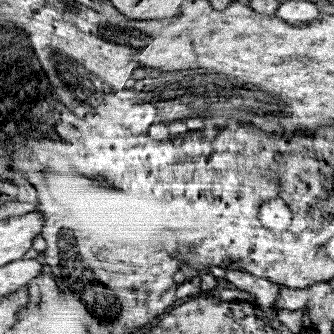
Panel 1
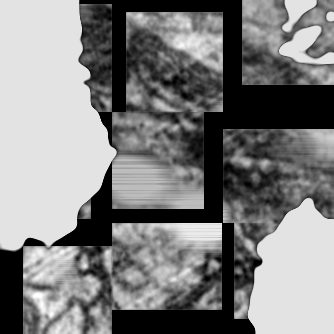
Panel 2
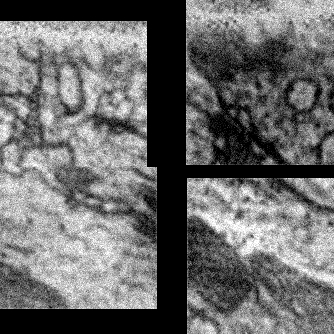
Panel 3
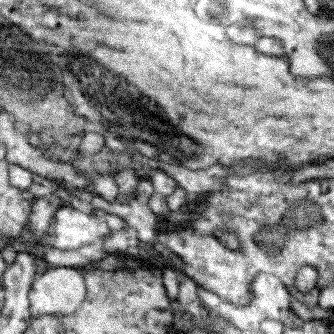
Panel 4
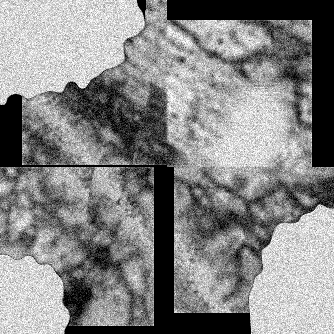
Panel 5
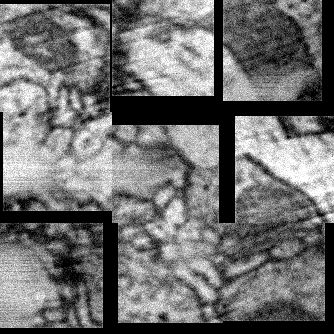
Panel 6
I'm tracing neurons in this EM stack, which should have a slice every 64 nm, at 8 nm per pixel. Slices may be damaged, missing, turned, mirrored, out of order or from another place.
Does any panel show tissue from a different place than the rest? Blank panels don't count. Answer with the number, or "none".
6

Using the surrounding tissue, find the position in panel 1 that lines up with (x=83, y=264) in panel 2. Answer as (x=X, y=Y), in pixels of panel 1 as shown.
(x=29, y=251)

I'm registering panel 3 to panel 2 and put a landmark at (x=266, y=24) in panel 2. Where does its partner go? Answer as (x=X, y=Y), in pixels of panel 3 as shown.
(x=20, y=244)

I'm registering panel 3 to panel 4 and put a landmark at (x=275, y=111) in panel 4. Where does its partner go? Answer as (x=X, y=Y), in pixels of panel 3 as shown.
(x=122, y=268)

